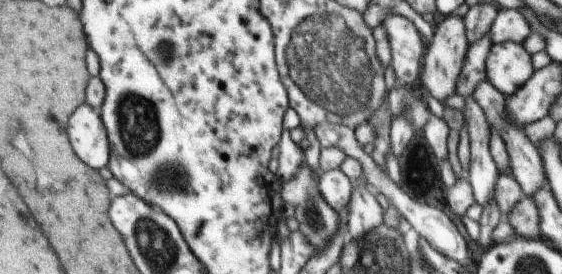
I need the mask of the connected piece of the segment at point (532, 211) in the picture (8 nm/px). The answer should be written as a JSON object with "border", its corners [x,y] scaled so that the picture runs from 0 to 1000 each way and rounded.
{"border":[[[931,719],[899,796],[916,839],[918,861],[948,872],[963,865],[957,755],[947,723]]]}

